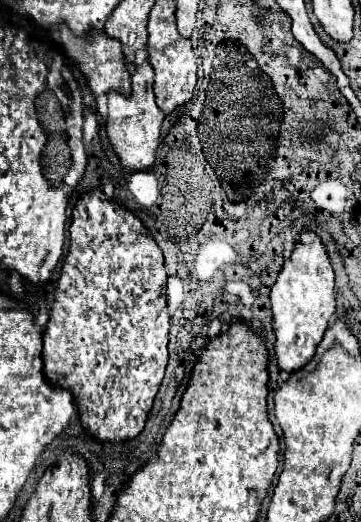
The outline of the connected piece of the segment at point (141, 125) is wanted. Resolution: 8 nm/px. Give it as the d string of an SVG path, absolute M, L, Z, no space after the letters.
M143 61L141 65L135 65L135 71L131 75L131 95L123 97L117 91L107 93L107 105L109 105L109 115L107 115L107 135L109 141L115 149L115 153L121 159L121 165L125 171L141 171L149 169L155 161L155 153L159 147L159 131L165 115L155 103L153 95L153 67L149 61Z

